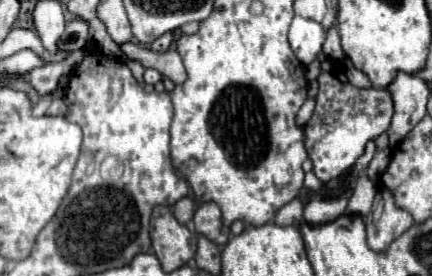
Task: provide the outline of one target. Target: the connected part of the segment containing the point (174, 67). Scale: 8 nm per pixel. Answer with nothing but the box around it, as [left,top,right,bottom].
[120,42,186,84]

